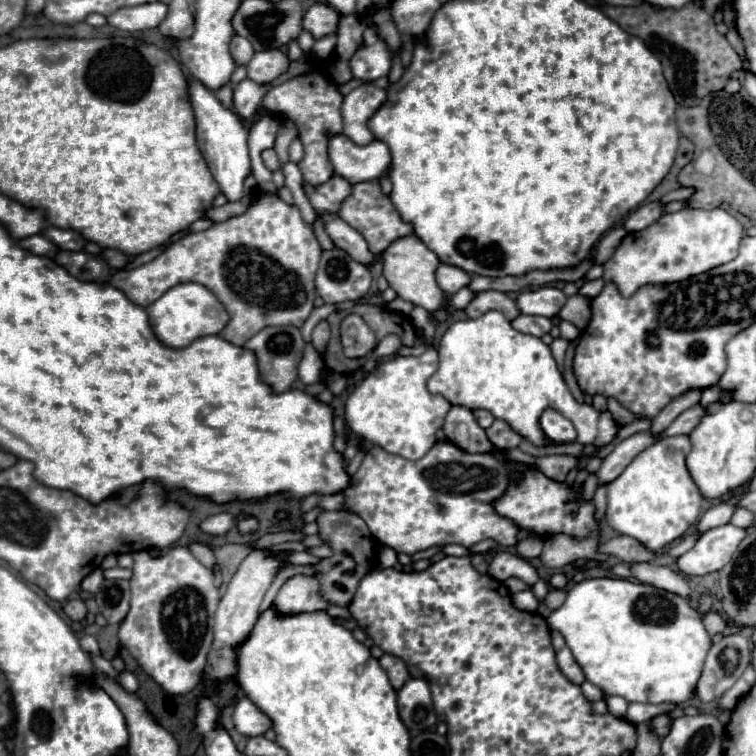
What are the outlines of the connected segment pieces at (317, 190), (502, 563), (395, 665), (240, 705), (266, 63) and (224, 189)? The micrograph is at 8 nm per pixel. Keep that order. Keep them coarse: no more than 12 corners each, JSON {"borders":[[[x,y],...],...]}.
{"borders":[[[333,176],[321,186],[305,186],[317,212],[337,212],[351,184]],[[497,552],[489,576],[499,582],[519,578],[527,584],[539,580],[527,560],[509,552]],[[383,654],[381,668],[391,686],[399,690],[409,678],[405,662],[397,656]],[[249,698],[235,702],[233,724],[243,736],[263,736],[271,720]],[[281,50],[255,52],[247,78],[267,84],[289,68]],[[191,82],[201,154],[229,202],[251,174],[247,128]]]}

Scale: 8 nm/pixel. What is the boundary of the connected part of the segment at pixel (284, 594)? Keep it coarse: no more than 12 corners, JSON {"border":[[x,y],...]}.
{"border":[[291,576],[279,590],[273,610],[279,616],[319,612],[315,576]]}

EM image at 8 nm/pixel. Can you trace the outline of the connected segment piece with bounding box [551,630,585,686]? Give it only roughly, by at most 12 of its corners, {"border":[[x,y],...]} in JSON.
{"border":[[551,632],[557,664],[573,684],[585,682],[565,638]]}

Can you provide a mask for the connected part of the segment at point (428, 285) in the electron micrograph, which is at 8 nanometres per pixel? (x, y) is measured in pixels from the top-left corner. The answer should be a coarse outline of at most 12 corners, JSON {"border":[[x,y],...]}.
{"border":[[417,236],[379,258],[389,286],[437,312],[447,294],[435,282],[441,260]]}

